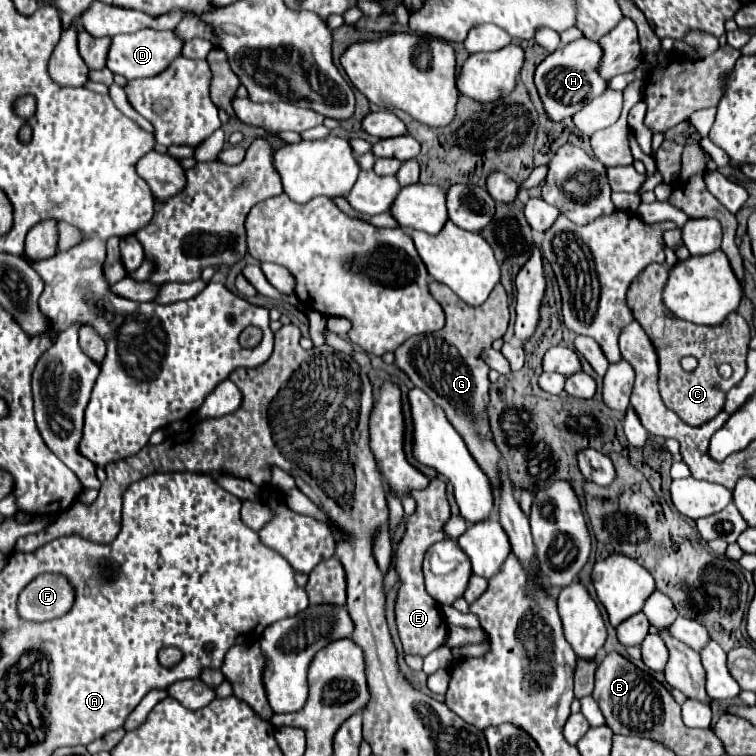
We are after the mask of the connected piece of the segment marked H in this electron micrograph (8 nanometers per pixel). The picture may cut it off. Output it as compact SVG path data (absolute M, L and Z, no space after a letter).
M574 40L570 44L560 46L554 54L548 54L534 72L534 84L538 88L540 100L544 104L544 112L548 120L562 122L568 116L574 116L584 104L592 98L606 92L606 80L602 80L596 72L600 62L600 46L590 40Z

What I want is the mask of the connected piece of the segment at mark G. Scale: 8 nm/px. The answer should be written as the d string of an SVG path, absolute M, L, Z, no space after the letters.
M436 280L428 282L430 294L440 302L446 314L446 326L432 334L420 334L408 338L394 352L394 366L402 370L410 382L424 390L440 408L444 408L450 424L464 438L472 458L484 470L490 480L492 494L496 498L496 486L500 486L500 474L496 474L496 466L502 464L502 456L494 442L490 442L490 422L486 414L488 406L488 366L480 358L480 352L496 338L502 338L508 328L508 296L502 284L496 284L492 294L482 306L468 306L460 302L448 286L438 284Z

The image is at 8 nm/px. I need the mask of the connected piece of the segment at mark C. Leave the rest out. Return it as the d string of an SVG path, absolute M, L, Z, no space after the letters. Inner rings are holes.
M652 264L642 270L632 286L628 288L628 308L634 320L644 328L648 338L652 340L658 354L658 388L662 402L676 412L686 424L702 426L712 420L718 412L724 410L726 392L736 386L746 374L746 354L750 342L750 328L738 312L732 312L720 326L696 326L692 322L684 322L674 318L666 306L662 304L662 288L668 280L668 268L664 264ZM684 356L694 356L698 360L696 372L684 372L680 360ZM728 362L732 366L732 376L724 380L718 374L718 364Z

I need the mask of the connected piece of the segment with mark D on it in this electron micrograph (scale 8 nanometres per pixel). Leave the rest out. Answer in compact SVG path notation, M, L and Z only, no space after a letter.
M146 28L146 30L140 30L136 34L120 34L120 36L112 38L106 68L110 68L114 74L120 74L128 80L156 76L162 70L166 70L176 56L180 56L180 48L182 48L180 36L176 32L170 32L170 30Z

